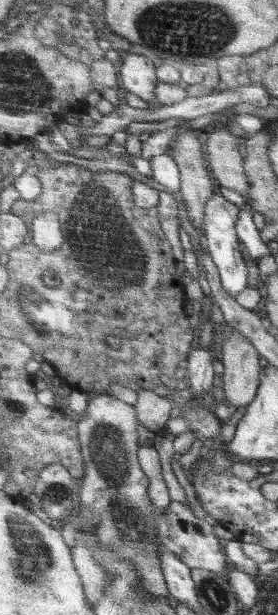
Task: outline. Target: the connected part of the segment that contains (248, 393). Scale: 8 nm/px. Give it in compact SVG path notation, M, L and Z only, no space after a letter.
M233 330L222 343L218 356L224 365L223 395L227 404L232 412L239 406L248 407L258 393L261 355L243 334Z

